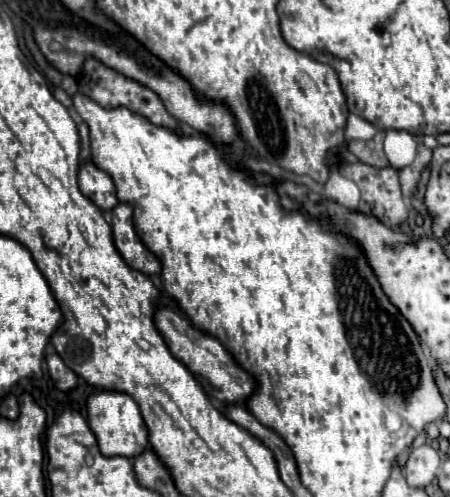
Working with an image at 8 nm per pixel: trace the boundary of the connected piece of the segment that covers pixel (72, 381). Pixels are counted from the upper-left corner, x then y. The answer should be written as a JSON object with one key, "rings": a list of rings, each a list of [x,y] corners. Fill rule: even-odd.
{"rings":[[[56,353],[46,357],[46,365],[48,365],[48,373],[50,373],[54,385],[56,385],[60,391],[70,391],[70,389],[76,387],[76,381],[78,381],[76,373],[70,371]]]}

